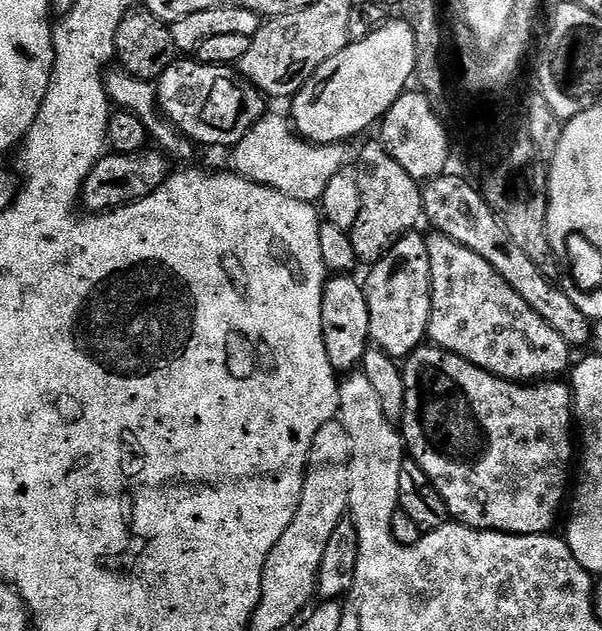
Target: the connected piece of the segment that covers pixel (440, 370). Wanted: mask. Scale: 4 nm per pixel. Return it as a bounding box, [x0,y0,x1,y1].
[399,343,575,537]

